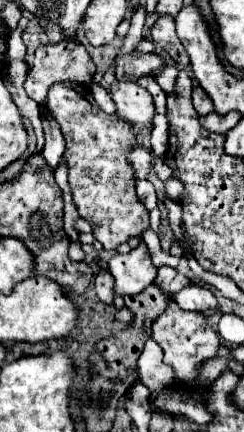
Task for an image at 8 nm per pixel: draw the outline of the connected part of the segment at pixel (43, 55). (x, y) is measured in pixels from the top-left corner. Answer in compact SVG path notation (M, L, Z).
M61 38L61 42L57 44L43 44L35 50L35 56L33 56L33 66L27 74L27 80L25 80L25 92L29 98L33 98L37 104L45 104L45 98L47 98L47 90L51 84L55 82L63 82L63 80L73 80L73 82L79 82L79 84L87 84L91 80L91 76L95 74L95 64L91 60L91 56L87 54L85 46L79 44L77 40L67 40L67 38Z

